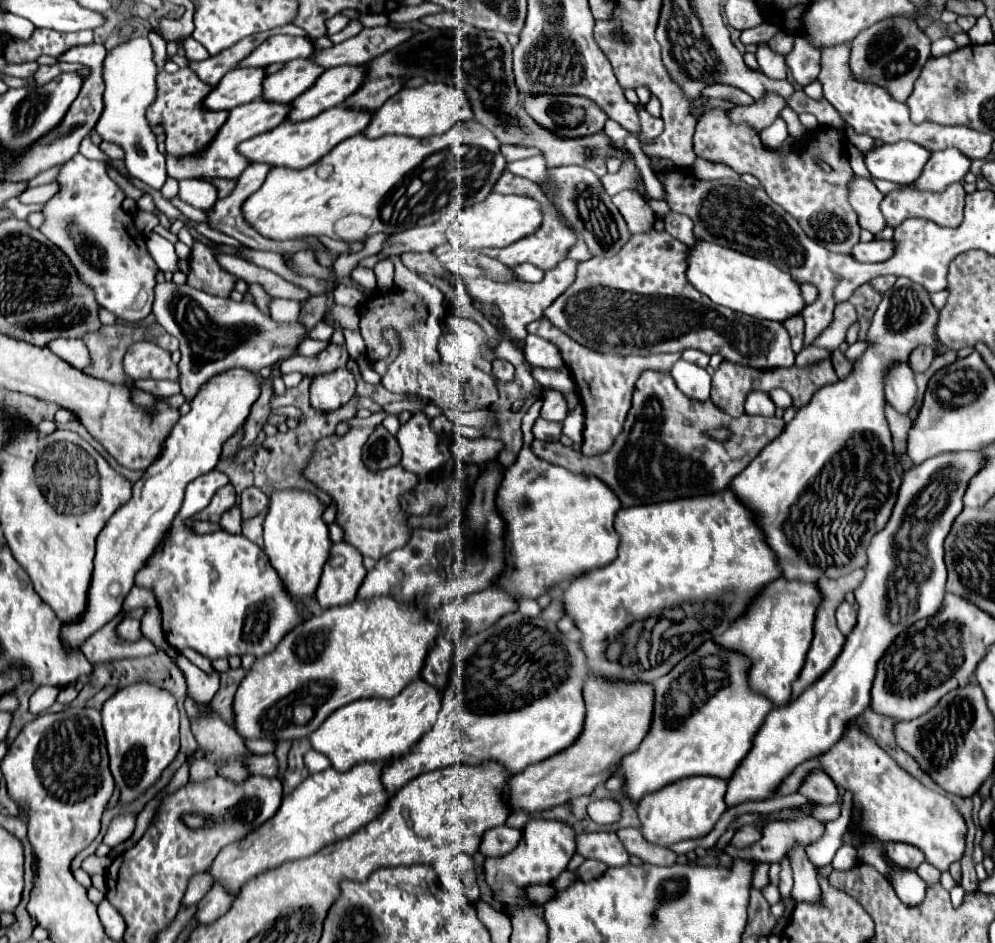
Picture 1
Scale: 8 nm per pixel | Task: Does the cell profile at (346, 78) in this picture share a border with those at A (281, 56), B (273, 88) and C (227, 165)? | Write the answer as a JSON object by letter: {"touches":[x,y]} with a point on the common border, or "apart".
{"A":"apart","B":{"touches":[309,86]},"C":{"touches":[288,111]}}

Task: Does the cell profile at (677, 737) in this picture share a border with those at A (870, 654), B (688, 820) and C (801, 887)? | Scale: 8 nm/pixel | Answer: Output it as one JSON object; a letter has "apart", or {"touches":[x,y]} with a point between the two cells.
{"A":{"touches":[751,743]},"B":{"touches":[679,780]},"C":"apart"}

